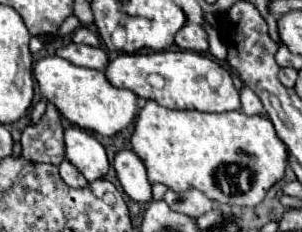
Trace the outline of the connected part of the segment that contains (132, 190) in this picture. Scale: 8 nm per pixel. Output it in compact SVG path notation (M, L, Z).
M133 150L117 152L113 166L129 198L133 198L135 202L151 202L151 184L147 180L145 166Z

